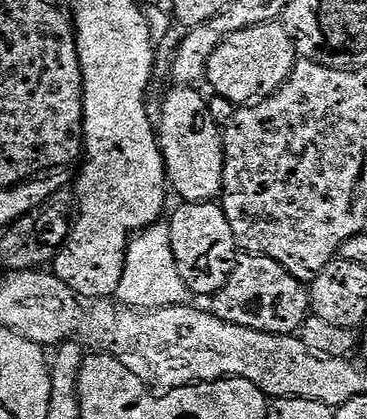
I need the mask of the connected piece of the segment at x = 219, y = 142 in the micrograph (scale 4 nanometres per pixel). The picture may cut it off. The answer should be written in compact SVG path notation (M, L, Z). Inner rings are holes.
M177 84L165 94L161 102L161 126L159 122L159 141L161 155L165 161L165 177L168 185L181 197L182 203L211 202L220 199L223 184L224 140L222 127L217 126L208 111L206 95L201 95L197 88L189 84Z

